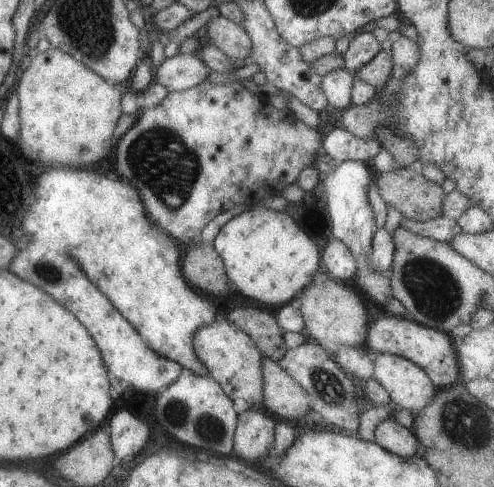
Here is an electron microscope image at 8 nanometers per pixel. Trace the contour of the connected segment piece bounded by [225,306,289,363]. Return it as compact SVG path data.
M246 306L228 312L225 317L250 335L264 357L278 363L287 353L289 348L284 340L284 330L278 324L276 316L269 311Z

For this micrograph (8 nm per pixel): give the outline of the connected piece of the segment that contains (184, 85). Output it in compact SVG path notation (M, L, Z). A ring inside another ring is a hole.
M180 53L160 64L155 81L169 92L184 91L206 82L210 72L198 54Z

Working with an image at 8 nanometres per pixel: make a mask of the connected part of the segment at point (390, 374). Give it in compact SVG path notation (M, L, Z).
M378 353L375 355L373 378L386 389L394 407L400 406L415 414L431 403L438 390L423 368L395 354Z

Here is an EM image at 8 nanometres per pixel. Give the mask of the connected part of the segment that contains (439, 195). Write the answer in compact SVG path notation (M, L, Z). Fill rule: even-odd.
M400 167L392 172L381 174L376 184L379 186L379 194L384 202L394 206L406 219L429 221L443 215L444 189L429 181L417 168Z

